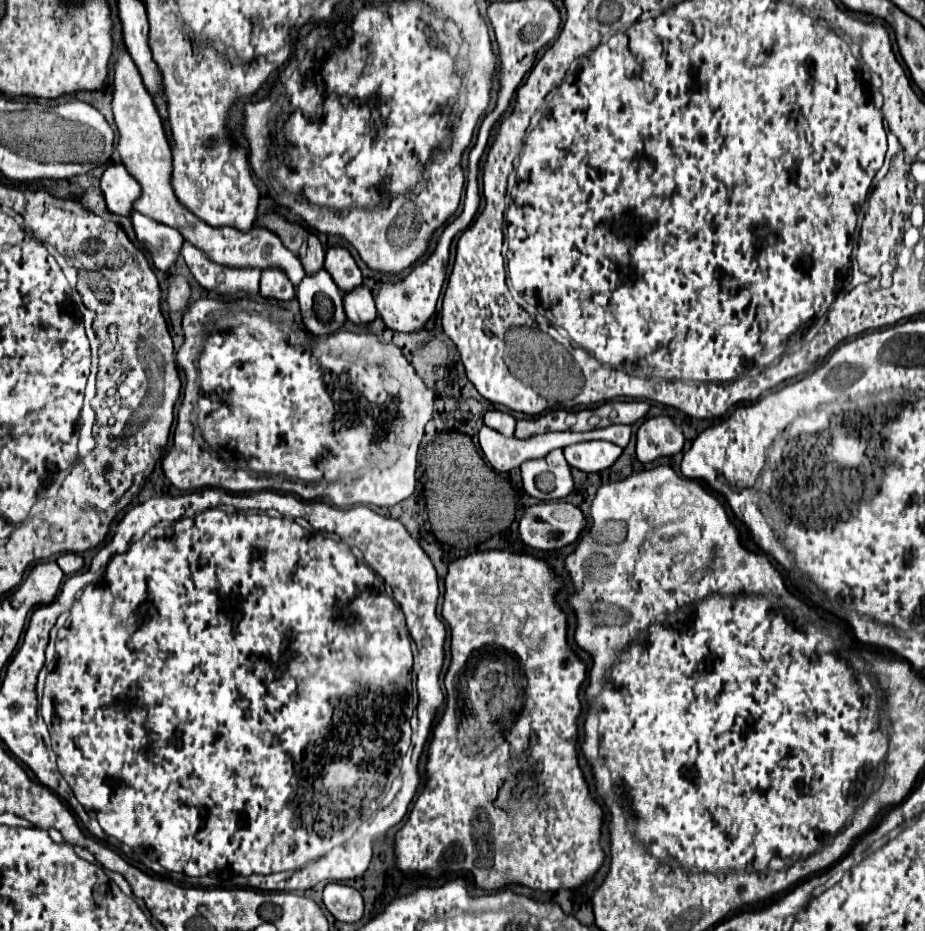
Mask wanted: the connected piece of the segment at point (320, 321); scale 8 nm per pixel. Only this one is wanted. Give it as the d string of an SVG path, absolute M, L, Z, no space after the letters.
M326 270L306 276L296 290L296 298L300 302L302 322L312 336L330 336L346 324L342 292Z

